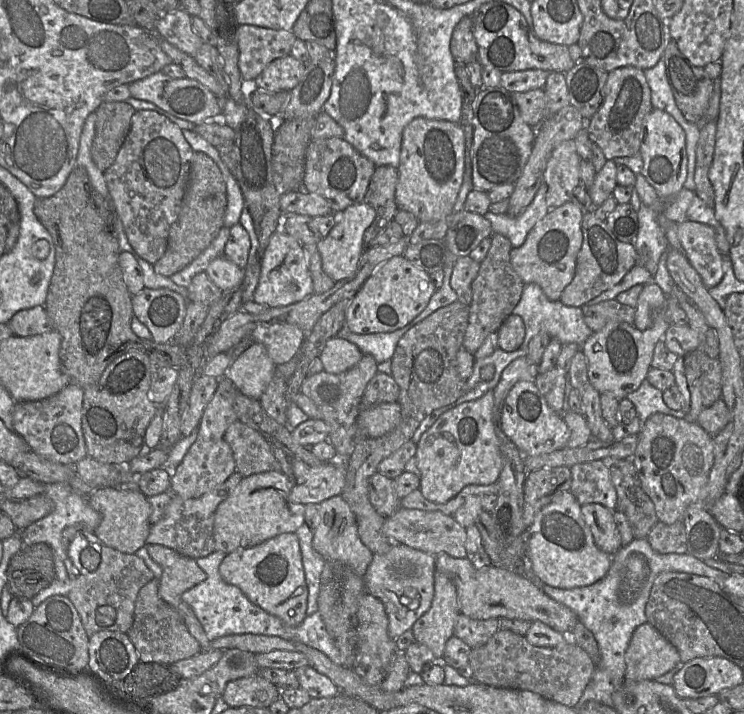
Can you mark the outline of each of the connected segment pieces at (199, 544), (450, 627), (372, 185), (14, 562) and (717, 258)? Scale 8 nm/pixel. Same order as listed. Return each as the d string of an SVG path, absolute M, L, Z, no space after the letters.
M235 471L224 482L197 498L182 498L172 494L160 520L150 526L146 544L163 545L193 559L207 556L215 551L213 527L216 509L232 494L242 478L243 476Z
M434 573L434 597L429 610L413 625L415 641L428 647L437 661L443 657L447 641L453 636L460 614L457 591L452 580Z
M383 165L377 166L371 176L366 201L376 211L373 223L365 232L365 248L380 231L382 231L399 210L395 201L395 190L398 182L398 168Z
M46 543L23 545L9 561L5 588L13 597L31 600L54 578L52 548Z
M686 220L679 224L678 237L683 253L701 276L707 288L717 286L724 276L723 256L713 227Z

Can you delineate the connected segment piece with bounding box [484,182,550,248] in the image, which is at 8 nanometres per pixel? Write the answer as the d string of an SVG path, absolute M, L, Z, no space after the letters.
M543 182L532 202L519 216L491 212L484 215L490 221L493 233L508 238L513 248L523 245L529 231L550 210L546 203L546 192L547 185Z

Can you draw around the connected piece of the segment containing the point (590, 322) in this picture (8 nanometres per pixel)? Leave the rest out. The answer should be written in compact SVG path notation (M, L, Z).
M616 299L581 307L586 325L597 332L610 322L624 322L634 325L635 308L621 304Z

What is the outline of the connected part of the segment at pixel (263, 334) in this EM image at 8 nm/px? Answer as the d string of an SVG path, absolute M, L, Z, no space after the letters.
M262 322L252 329L250 338L266 348L268 356L277 366L297 355L305 333L293 324Z

